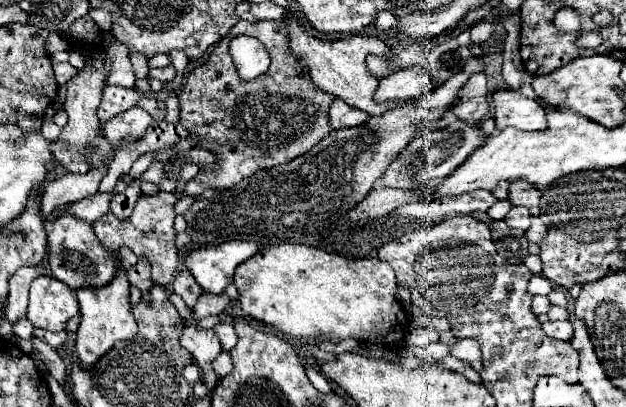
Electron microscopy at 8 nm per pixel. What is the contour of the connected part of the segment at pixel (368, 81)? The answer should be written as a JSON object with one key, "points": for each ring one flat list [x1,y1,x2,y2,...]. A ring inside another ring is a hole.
{"points":[[289,18,287,22,289,22,291,50,295,52,297,58,303,60,305,66,309,66,311,78,321,90,345,100,351,106,357,106,359,110,363,110,369,116,379,116,379,114,385,114,391,108,407,104,407,100,391,100,391,102,377,102,375,100,375,90,377,90,379,78,373,78,373,74,367,70,365,58,373,54,373,56,389,60,391,50,383,40,369,38,369,36,349,36,349,38,343,38,343,40,327,42,327,40,319,40,315,36,307,34,305,28,299,26,299,22,295,18]]}

